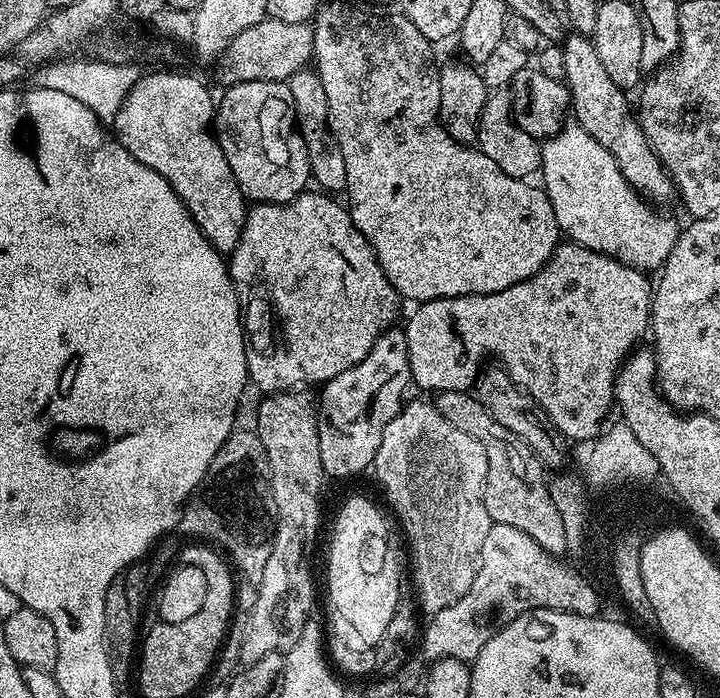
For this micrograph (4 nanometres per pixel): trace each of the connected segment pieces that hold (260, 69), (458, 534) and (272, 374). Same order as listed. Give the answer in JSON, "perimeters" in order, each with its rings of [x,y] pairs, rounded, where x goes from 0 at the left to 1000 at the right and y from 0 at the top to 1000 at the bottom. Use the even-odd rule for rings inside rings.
{"perimeters":[[[[369,26],[347,43],[336,43],[331,54],[325,54],[297,87],[300,115],[306,123],[329,120],[331,117],[358,117],[360,115],[400,116],[418,97],[429,96],[435,85],[432,33],[410,34],[408,32],[386,32]]],[[[568,572],[531,622],[521,676],[522,688],[533,698],[533,711],[544,726],[543,738],[556,744],[567,766],[567,779],[572,784],[569,830],[576,841],[576,858],[582,870],[588,875],[590,871],[594,880],[604,880],[619,874],[619,868],[631,868],[631,862],[636,862],[636,857],[642,857],[642,851],[647,851],[658,834],[669,781],[685,752],[672,718],[678,658],[669,633],[653,628],[647,616],[636,616],[631,605],[619,605],[619,599],[608,593],[604,577]]],[[[424,272],[410,281],[400,292],[357,292],[351,291],[344,298],[339,314],[336,341],[331,341],[331,352],[315,374],[317,391],[322,395],[322,407],[328,411],[328,426],[333,430],[333,451],[339,467],[339,484],[342,489],[342,524],[344,526],[344,543],[353,552],[363,556],[363,563],[404,562],[421,557],[422,550],[439,550],[449,553],[461,544],[475,530],[486,530],[486,524],[497,524],[508,507],[514,507],[514,496],[538,470],[551,463],[550,451],[556,447],[558,426],[550,417],[549,410],[536,398],[531,381],[522,374],[519,358],[514,347],[492,324],[488,302],[471,285],[451,278],[444,272]]]]}

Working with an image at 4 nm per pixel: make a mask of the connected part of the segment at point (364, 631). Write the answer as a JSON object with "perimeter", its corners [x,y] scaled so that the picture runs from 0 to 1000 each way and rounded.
{"perimeter":[[[489,711],[472,728],[467,739],[467,752],[461,756],[461,775],[456,779],[456,860],[460,870],[482,884],[488,895],[508,914],[508,920],[521,926],[536,904],[542,885],[547,881],[553,862],[554,834],[550,822],[550,797],[539,781],[540,741],[528,735],[528,728],[506,711]]]}

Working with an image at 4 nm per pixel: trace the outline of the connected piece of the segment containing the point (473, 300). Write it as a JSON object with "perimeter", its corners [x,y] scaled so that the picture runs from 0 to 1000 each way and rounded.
{"perimeter":[[[779,347],[772,351],[769,364],[736,398],[708,410],[703,415],[692,415],[686,421],[669,421],[668,424],[632,424],[631,427],[614,427],[613,430],[590,430],[579,434],[578,441],[568,456],[567,464],[560,466],[564,479],[564,496],[569,507],[569,536],[572,537],[572,550],[576,554],[590,556],[599,564],[614,562],[649,562],[660,552],[669,529],[674,526],[676,510],[685,510],[685,517],[693,519],[700,532],[704,533],[708,543],[715,547],[721,556],[728,557],[739,569],[739,577],[758,597],[760,606],[779,626],[785,625],[790,633],[804,630],[825,629],[832,625],[840,612],[839,600],[844,596],[844,589],[851,589],[856,570],[856,539],[861,533],[861,526],[867,523],[875,506],[885,497],[889,486],[896,486],[897,477],[903,470],[903,454],[906,451],[906,420],[908,407],[896,391],[888,390],[883,384],[869,381],[847,367],[838,367],[835,361],[819,358],[807,350],[793,347]]]}

